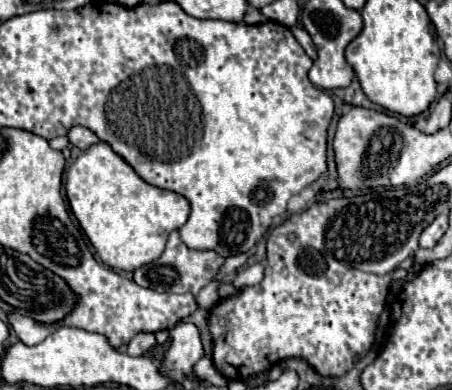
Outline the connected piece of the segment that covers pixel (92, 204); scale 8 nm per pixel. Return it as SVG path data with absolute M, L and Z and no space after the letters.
M102 141L86 149L70 165L66 173L66 197L100 259L120 271L136 271L156 261L164 251L168 233L180 229L190 215L190 205L184 197L142 181L136 171Z

